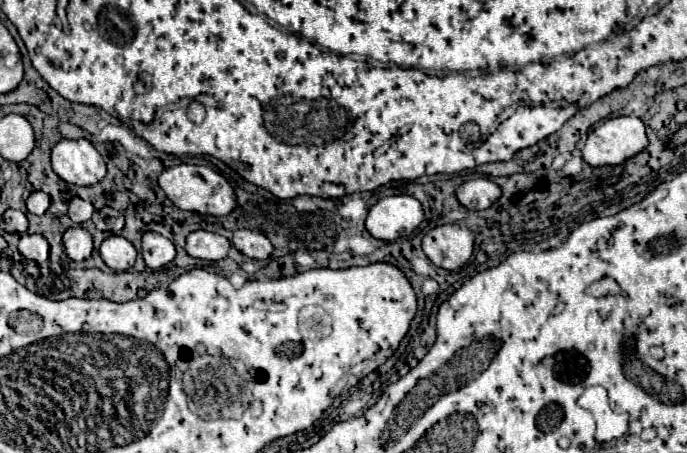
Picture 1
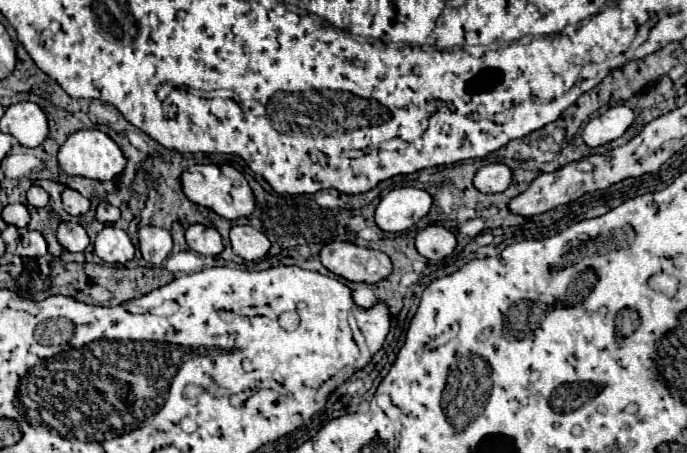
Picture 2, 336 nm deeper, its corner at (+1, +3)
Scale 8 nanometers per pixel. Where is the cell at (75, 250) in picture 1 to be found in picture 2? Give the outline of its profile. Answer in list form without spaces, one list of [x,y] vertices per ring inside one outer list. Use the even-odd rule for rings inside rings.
[[[65,221],[59,225],[57,229],[57,239],[59,243],[71,251],[71,253],[77,253],[77,251],[85,251],[85,247],[89,245],[89,237],[87,237],[87,231],[79,225],[79,223],[71,223],[71,221]]]

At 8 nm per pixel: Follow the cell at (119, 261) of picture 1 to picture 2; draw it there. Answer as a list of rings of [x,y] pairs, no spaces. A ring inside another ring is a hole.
[[[107,225],[95,239],[95,253],[111,265],[123,265],[133,259],[135,247],[125,231]]]

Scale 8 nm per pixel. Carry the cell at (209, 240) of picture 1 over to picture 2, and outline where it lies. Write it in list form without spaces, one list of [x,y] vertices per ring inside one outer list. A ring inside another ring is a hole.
[[[191,225],[185,231],[185,239],[187,239],[187,245],[201,255],[219,255],[223,251],[221,235],[215,227]]]

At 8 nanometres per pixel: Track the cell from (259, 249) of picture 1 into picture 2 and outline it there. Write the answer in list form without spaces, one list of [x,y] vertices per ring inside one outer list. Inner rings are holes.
[[[235,225],[231,229],[231,245],[233,253],[247,261],[263,259],[271,247],[269,239],[251,225]]]

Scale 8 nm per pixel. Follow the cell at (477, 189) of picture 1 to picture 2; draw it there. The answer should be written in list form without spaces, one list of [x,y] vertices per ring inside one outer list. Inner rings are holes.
[[[503,163],[485,165],[475,173],[473,185],[481,193],[501,193],[511,185],[511,169]]]

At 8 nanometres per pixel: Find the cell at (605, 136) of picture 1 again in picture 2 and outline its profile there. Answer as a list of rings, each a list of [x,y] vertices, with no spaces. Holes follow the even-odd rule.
[[[615,105],[615,107],[607,109],[603,115],[591,119],[585,125],[581,137],[589,147],[605,145],[605,143],[609,143],[613,139],[619,139],[629,129],[633,119],[635,119],[635,115],[633,115],[633,111],[629,107]]]

